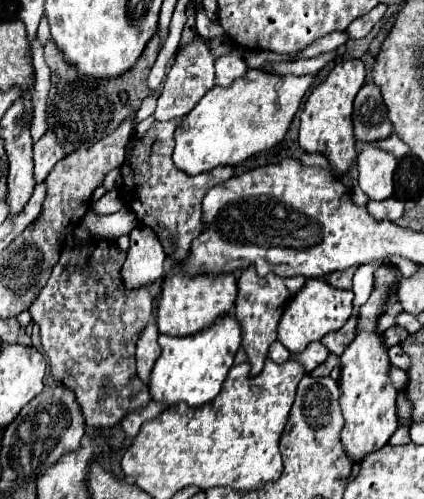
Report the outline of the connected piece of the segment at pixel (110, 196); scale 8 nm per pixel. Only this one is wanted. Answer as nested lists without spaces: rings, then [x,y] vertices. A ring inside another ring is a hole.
[[[107,191],[97,203],[93,203],[93,211],[99,213],[99,215],[105,215],[105,213],[115,213],[123,207],[123,201],[121,201],[121,195],[119,191]]]

